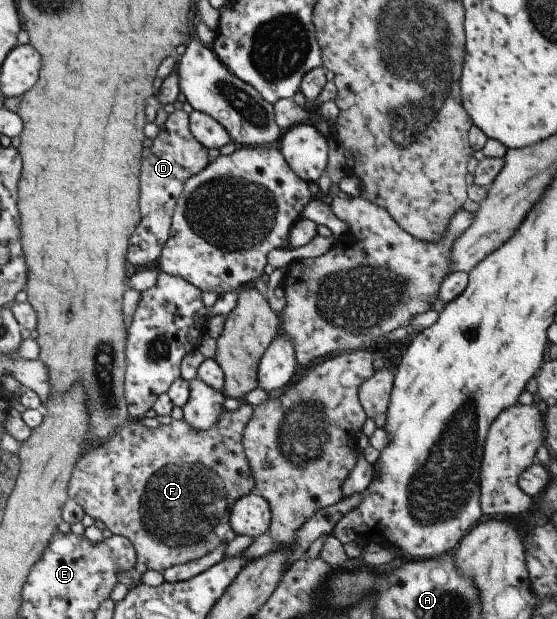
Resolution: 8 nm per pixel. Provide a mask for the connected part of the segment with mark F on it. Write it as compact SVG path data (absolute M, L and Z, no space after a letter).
M241 401L240 407L235 411L224 411L218 418L218 421L214 423L214 427L208 429L208 431L196 431L196 429L192 429L190 425L186 425L182 420L172 420L167 425L160 424L158 427L150 428L138 424L138 420L129 419L125 425L122 425L122 429L118 433L114 433L110 439L100 443L94 442L89 444L86 451L80 456L80 459L76 461L74 469L72 469L72 475L70 475L70 481L68 481L68 487L66 487L68 498L73 499L83 509L84 514L90 515L94 520L99 519L102 521L112 535L119 535L130 541L130 545L132 545L135 551L134 567L130 572L122 571L122 573L117 575L118 581L121 581L128 589L135 586L135 583L140 580L144 572L158 571L161 574L168 567L174 567L187 561L194 561L210 553L218 545L227 543L230 535L234 535L229 524L229 513L232 504L239 497L254 492L252 471L248 467L241 438L246 423L250 421L250 417L252 417L252 406Z

